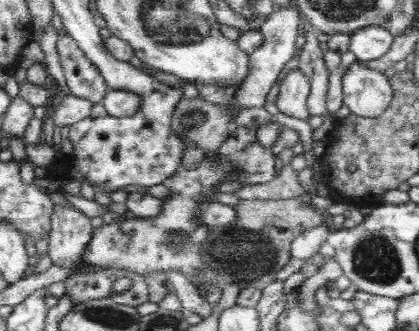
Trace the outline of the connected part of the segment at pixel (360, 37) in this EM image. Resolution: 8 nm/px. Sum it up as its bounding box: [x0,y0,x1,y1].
[349,26,395,62]

